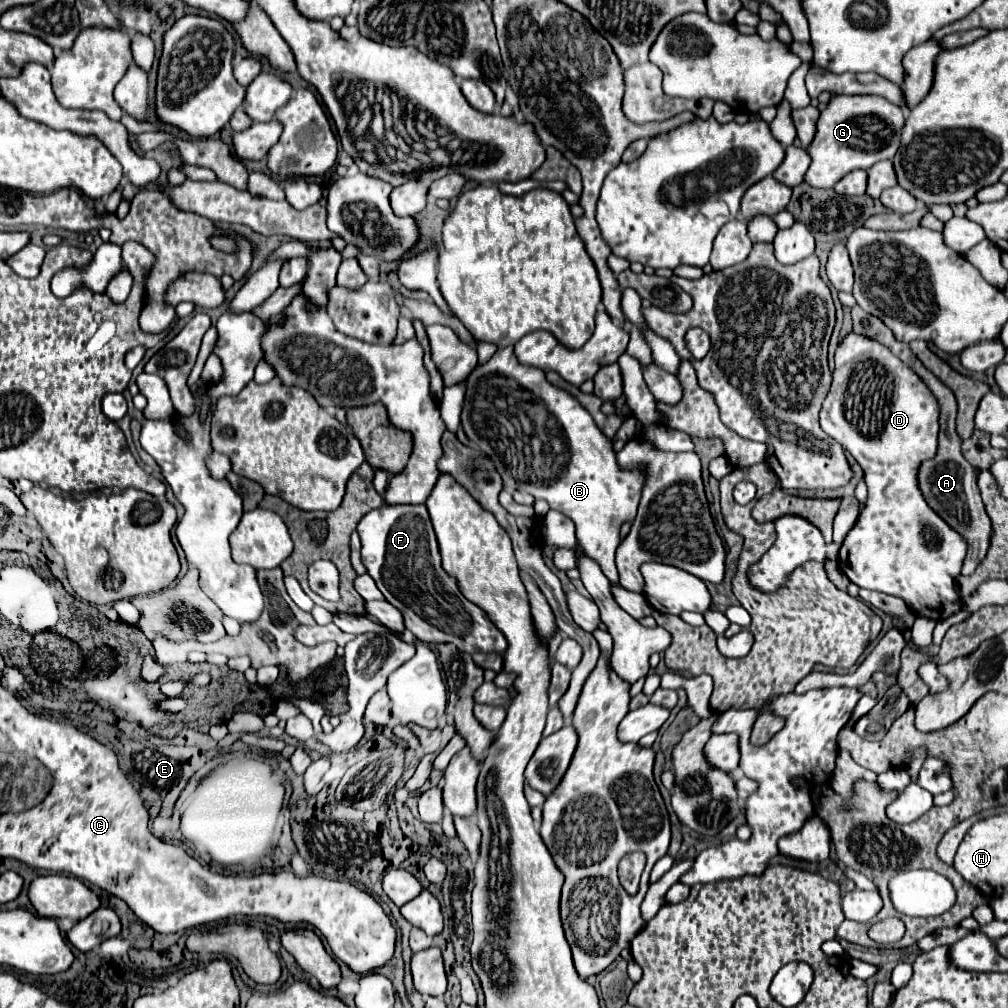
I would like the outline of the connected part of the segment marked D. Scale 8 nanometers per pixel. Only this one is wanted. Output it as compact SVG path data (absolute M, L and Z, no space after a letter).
M853 334L841 342L833 370L833 384L829 396L823 402L819 422L821 428L859 462L865 472L869 496L863 514L857 518L855 526L843 540L843 546L839 550L839 566L859 588L897 596L915 616L925 616L931 620L943 620L963 608L963 600L955 584L967 552L965 538L927 506L917 488L919 464L927 458L933 458L937 452L937 418L937 400L929 388L885 346Z

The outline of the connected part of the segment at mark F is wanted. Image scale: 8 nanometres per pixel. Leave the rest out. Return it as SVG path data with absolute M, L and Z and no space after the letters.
M383 504L361 518L357 532L367 574L375 580L385 600L401 610L405 628L419 640L427 644L451 642L467 654L505 652L507 642L503 634L481 608L459 594L453 578L441 568L441 556L425 504Z

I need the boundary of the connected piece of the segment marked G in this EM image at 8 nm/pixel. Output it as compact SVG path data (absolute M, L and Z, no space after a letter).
M881 96L831 98L817 120L817 132L809 144L811 166L805 182L813 188L833 188L851 170L871 168L879 160L889 160L899 148L903 120L903 110Z

